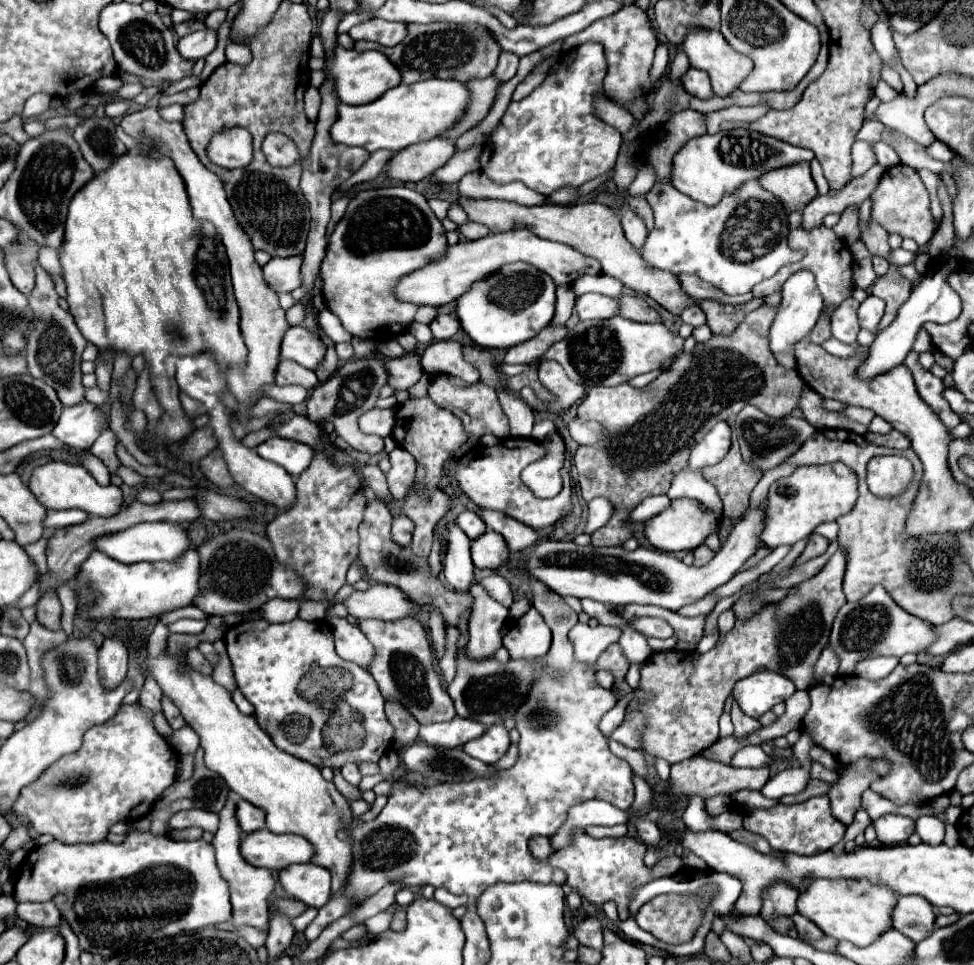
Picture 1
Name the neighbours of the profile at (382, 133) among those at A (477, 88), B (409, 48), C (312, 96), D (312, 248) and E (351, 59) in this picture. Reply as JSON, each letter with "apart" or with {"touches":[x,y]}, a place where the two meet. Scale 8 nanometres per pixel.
{"A":{"touches":[464,110]},"B":{"touches":[435,78]},"C":"apart","D":{"touches":[343,143]},"E":{"touches":[371,101]}}

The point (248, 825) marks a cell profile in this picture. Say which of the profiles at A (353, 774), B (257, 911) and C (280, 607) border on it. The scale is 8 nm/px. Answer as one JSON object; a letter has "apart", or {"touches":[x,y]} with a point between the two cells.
{"A":"apart","B":{"touches":[236,817]},"C":"apart"}

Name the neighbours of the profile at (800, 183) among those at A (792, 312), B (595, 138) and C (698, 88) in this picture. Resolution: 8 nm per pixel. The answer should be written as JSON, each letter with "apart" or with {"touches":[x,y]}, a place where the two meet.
{"A":"apart","B":"apart","C":"apart"}

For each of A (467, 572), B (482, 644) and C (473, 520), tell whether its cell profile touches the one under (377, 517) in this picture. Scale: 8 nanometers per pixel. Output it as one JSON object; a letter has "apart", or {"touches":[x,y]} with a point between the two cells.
{"A":{"touches":[452,588]},"B":{"touches":[473,601]},"C":"apart"}

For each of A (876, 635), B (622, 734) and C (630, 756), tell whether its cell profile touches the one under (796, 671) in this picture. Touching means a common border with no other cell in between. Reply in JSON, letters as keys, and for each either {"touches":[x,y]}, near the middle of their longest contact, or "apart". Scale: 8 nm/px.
{"A":{"touches":[833,621]},"B":{"touches":[641,727]},"C":{"touches":[643,751]}}

